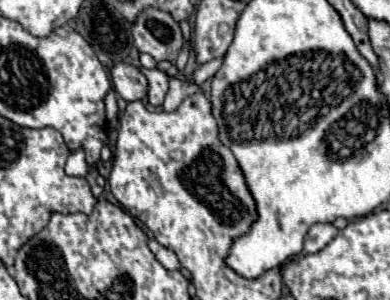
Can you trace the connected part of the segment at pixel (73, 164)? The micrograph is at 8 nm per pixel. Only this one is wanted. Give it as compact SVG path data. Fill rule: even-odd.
M81 147L71 151L71 155L65 163L65 173L75 175L75 177L85 177L87 175L87 161L85 161L85 153L83 153Z

